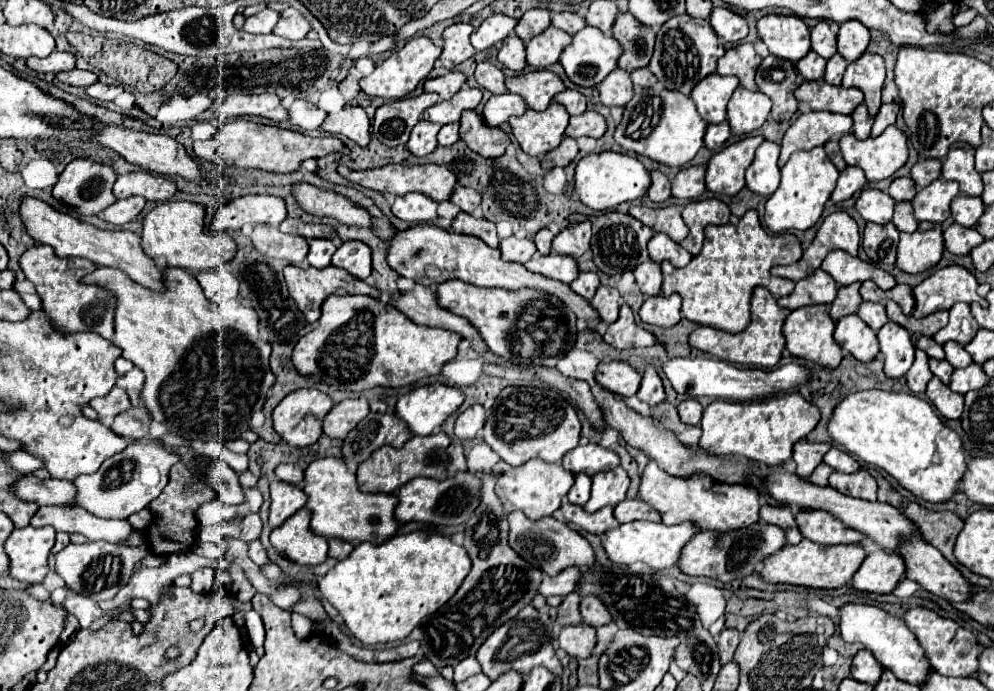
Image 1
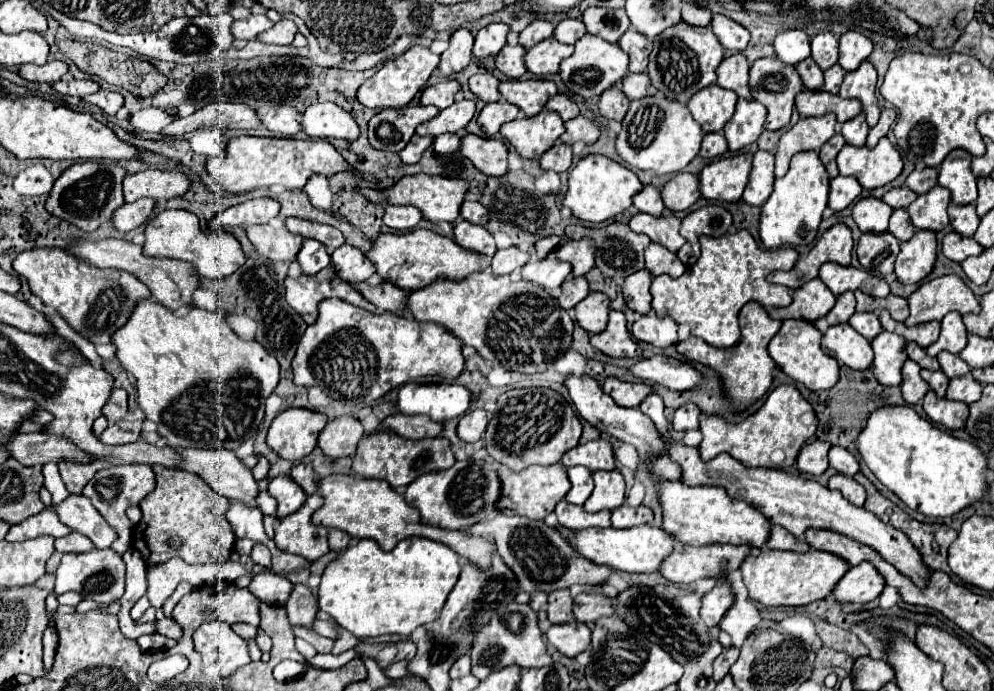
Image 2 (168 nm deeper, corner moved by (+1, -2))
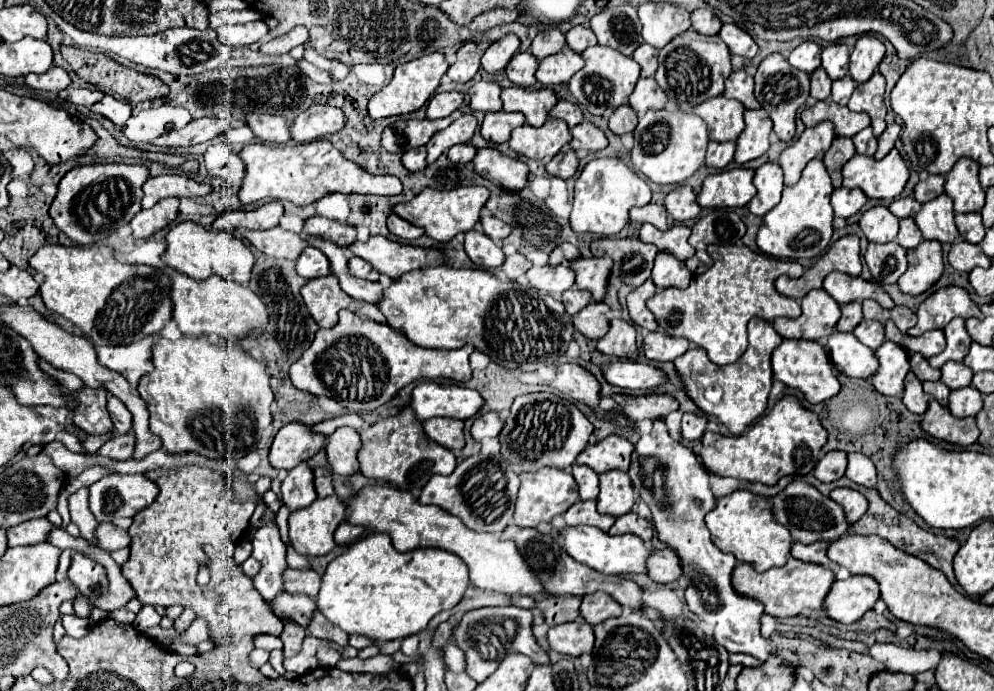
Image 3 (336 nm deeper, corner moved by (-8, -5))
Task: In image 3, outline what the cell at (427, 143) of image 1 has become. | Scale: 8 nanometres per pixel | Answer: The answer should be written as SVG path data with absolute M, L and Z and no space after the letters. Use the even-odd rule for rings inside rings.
M416 147L412 151L406 151L402 163L408 171L422 171L426 167L426 147Z

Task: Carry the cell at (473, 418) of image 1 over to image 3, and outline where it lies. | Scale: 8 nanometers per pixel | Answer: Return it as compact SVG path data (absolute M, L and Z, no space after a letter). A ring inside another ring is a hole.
M488 411L484 415L480 415L474 425L472 425L472 437L476 441L482 441L484 437L498 437L498 433L502 431L502 421L498 419L498 415L494 411Z

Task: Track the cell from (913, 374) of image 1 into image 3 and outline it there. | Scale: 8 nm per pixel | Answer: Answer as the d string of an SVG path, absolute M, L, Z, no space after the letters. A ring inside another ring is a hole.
M910 371L906 375L906 381L904 381L904 405L912 411L912 413L918 413L918 415L924 415L926 409L928 409L928 393L924 393L922 389L922 381Z

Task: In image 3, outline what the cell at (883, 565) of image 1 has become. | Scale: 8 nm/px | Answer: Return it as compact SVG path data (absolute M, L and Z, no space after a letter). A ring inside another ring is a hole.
M850 575L848 579L836 581L824 601L826 613L840 621L840 623L854 623L858 621L866 611L870 611L874 607L874 603L880 599L880 589L878 589L878 581L874 581L868 575Z

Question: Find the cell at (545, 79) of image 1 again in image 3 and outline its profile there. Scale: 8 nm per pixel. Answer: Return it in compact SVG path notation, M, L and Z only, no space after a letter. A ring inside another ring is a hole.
M508 87L502 89L502 103L504 111L520 111L526 117L528 125L540 127L546 119L550 109L556 105L556 93L550 87L532 89L532 87Z

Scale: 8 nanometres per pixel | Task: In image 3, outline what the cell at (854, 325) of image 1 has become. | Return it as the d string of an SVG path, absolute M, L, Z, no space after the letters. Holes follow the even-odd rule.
M832 333L828 339L832 363L848 377L868 379L878 369L878 359L870 347L860 343L854 333Z

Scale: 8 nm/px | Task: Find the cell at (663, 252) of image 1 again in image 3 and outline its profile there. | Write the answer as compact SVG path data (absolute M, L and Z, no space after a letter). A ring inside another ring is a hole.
M658 253L656 261L654 261L654 269L652 269L652 281L656 283L656 287L688 287L692 279L690 269L684 265L684 261L676 259L670 253Z

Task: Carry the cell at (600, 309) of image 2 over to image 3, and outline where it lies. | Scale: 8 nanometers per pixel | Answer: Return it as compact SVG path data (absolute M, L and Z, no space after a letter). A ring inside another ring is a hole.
M592 301L590 305L586 305L580 313L576 313L572 317L572 323L574 327L586 335L588 339L602 339L608 329L610 329L610 321L608 321L608 313L610 313L610 307L602 301Z

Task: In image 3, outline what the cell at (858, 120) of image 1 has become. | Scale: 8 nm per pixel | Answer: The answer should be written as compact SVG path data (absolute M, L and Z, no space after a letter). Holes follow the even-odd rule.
M870 127L862 129L860 133L856 133L852 137L852 141L856 145L856 153L860 153L860 155L874 155L876 153L876 137L874 137Z

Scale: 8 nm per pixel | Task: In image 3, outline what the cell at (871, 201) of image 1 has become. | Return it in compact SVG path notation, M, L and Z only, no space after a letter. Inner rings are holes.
M876 205L862 213L860 227L868 241L874 243L888 243L894 241L898 235L898 217L894 217L888 207Z

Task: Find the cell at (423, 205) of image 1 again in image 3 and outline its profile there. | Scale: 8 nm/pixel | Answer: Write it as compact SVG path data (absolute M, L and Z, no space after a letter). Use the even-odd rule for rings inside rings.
M390 213L390 217L388 217L388 229L390 229L390 233L394 233L394 235L406 239L406 241L412 241L412 239L424 235L424 229L422 227L412 225L410 221L398 217L396 213Z

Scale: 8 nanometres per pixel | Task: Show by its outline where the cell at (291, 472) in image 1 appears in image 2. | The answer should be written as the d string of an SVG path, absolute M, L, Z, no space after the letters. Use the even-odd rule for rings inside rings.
M297 464L293 470L291 470L291 478L311 496L317 492L317 476L315 476L315 470L311 464Z

